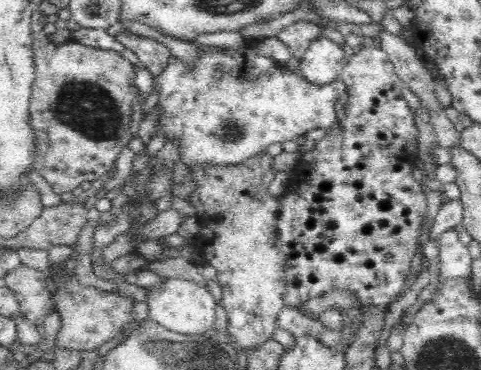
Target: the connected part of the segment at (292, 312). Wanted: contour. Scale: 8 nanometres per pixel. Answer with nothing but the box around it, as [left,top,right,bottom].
[278,307,347,353]

